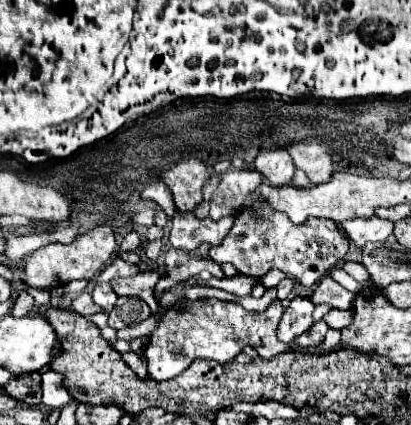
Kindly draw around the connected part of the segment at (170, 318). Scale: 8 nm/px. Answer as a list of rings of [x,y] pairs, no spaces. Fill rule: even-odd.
[[[216,298],[210,300],[186,300],[184,306],[168,308],[158,328],[150,334],[148,344],[144,348],[144,356],[148,362],[148,376],[156,382],[172,380],[180,372],[184,372],[194,360],[216,360],[220,364],[232,362],[244,346],[252,346],[266,360],[290,350],[288,344],[278,340],[276,328],[284,314],[280,300],[274,300],[264,312],[246,312],[238,302],[220,302]]]

